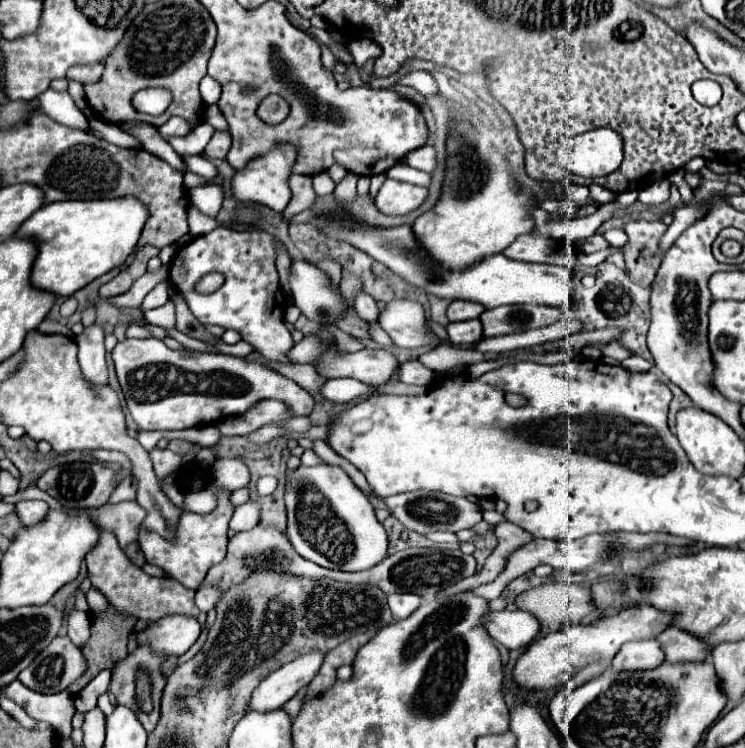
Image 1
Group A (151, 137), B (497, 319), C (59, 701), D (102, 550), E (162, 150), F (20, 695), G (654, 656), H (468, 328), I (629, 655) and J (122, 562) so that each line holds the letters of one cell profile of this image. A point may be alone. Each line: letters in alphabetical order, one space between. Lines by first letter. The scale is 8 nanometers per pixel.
A E
B
C F
D J
G I
H

